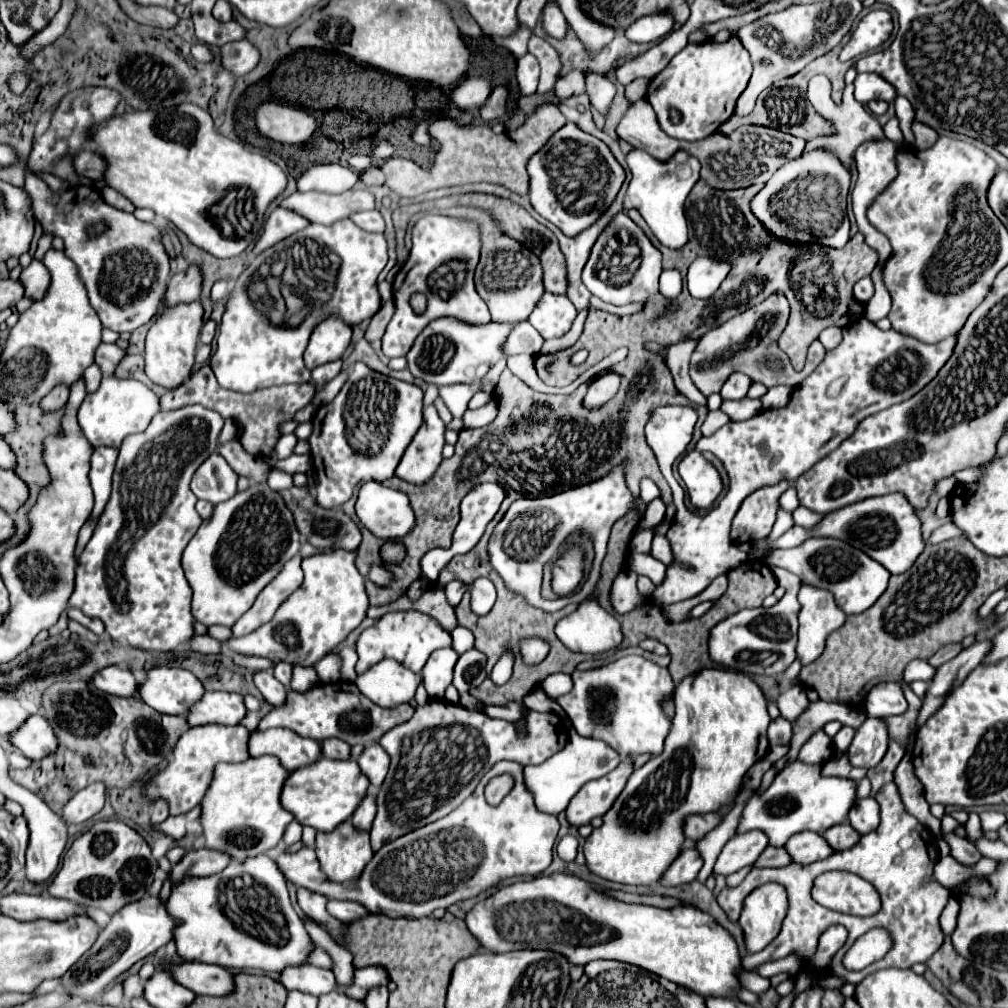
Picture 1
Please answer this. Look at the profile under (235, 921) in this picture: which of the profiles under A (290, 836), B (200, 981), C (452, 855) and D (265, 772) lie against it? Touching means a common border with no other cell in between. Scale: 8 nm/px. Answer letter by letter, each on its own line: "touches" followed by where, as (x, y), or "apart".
A: apart
B: touches (210, 963)
C: touches (280, 869)
D: touches (249, 856)

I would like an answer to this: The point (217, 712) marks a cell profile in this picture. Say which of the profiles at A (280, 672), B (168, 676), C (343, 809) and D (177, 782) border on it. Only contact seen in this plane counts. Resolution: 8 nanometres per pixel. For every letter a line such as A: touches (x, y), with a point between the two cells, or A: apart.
A: apart
B: touches (194, 703)
C: apart
D: touches (213, 723)

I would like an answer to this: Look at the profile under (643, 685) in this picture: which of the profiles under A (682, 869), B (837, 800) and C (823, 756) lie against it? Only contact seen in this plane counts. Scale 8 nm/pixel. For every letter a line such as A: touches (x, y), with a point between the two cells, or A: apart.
A: apart
B: apart
C: apart

